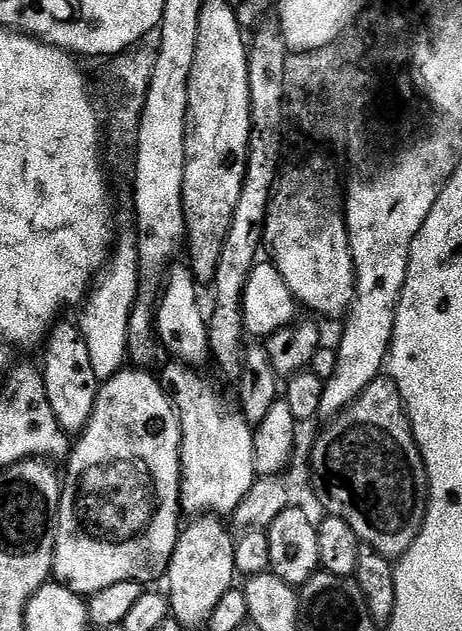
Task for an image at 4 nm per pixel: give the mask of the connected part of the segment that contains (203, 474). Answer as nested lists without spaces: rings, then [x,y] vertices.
[[[171,366],[166,380],[174,393],[183,396],[179,434],[187,432],[187,440],[179,437],[179,502],[184,513],[233,514],[257,479],[253,428],[242,411],[227,409],[226,402],[209,381],[196,383],[192,375],[194,373],[184,367]]]

